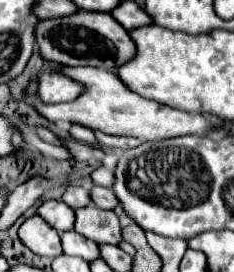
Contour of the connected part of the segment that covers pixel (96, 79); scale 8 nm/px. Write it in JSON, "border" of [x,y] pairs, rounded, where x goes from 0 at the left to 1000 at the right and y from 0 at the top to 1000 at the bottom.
{"border":[[[269,246],[261,268],[363,320],[355,342],[295,379],[235,379],[235,386],[184,379],[158,349],[158,313],[167,313],[158,283],[132,290],[107,320],[107,371],[141,386],[141,401],[218,452],[295,452],[295,460],[329,452],[397,482],[594,504],[603,518],[679,518],[697,504],[765,504],[765,496],[876,496],[919,474],[910,452],[850,415],[731,401],[697,379],[585,357],[585,342],[560,342],[534,313],[517,313],[517,298],[474,261],[406,254],[406,246]]]}

